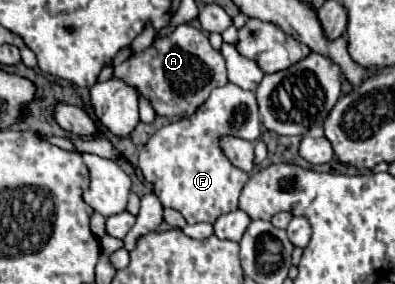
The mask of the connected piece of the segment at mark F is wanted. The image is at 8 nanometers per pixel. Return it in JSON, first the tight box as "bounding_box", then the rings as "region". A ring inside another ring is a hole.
{"bounding_box":[140,83,260,223],"region":[[[226,83],[224,87],[214,89],[208,101],[202,107],[198,107],[194,115],[158,129],[140,151],[140,169],[146,181],[154,185],[154,193],[158,195],[162,207],[180,211],[188,223],[200,223],[200,221],[214,223],[222,213],[238,209],[240,191],[250,179],[246,171],[234,167],[230,161],[226,161],[226,157],[222,157],[222,149],[218,149],[218,133],[230,133],[234,137],[244,137],[250,141],[254,141],[260,135],[258,105],[256,105],[256,95],[252,91],[244,91],[234,83]]]}

